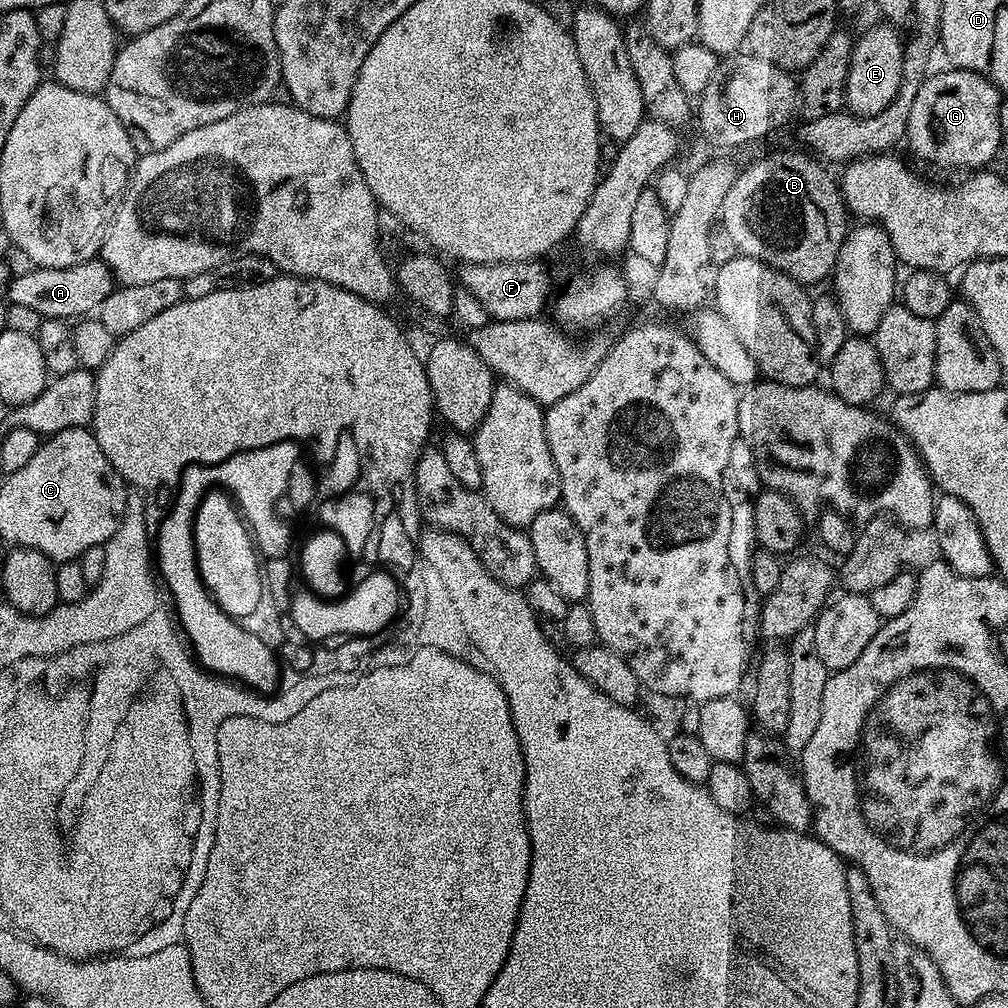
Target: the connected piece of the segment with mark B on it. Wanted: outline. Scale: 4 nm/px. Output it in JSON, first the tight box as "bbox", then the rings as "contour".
{"bbox":[719,152,850,286],"contour":[[[772,152],[757,164],[750,165],[745,172],[744,169],[737,171],[734,186],[730,186],[726,193],[719,215],[730,238],[734,238],[739,255],[761,260],[763,264],[792,277],[801,286],[816,284],[819,280],[827,281],[831,277],[850,228],[850,216],[844,207],[844,197],[840,194],[837,181],[824,169],[827,167],[819,159],[808,156],[800,152]]]}

